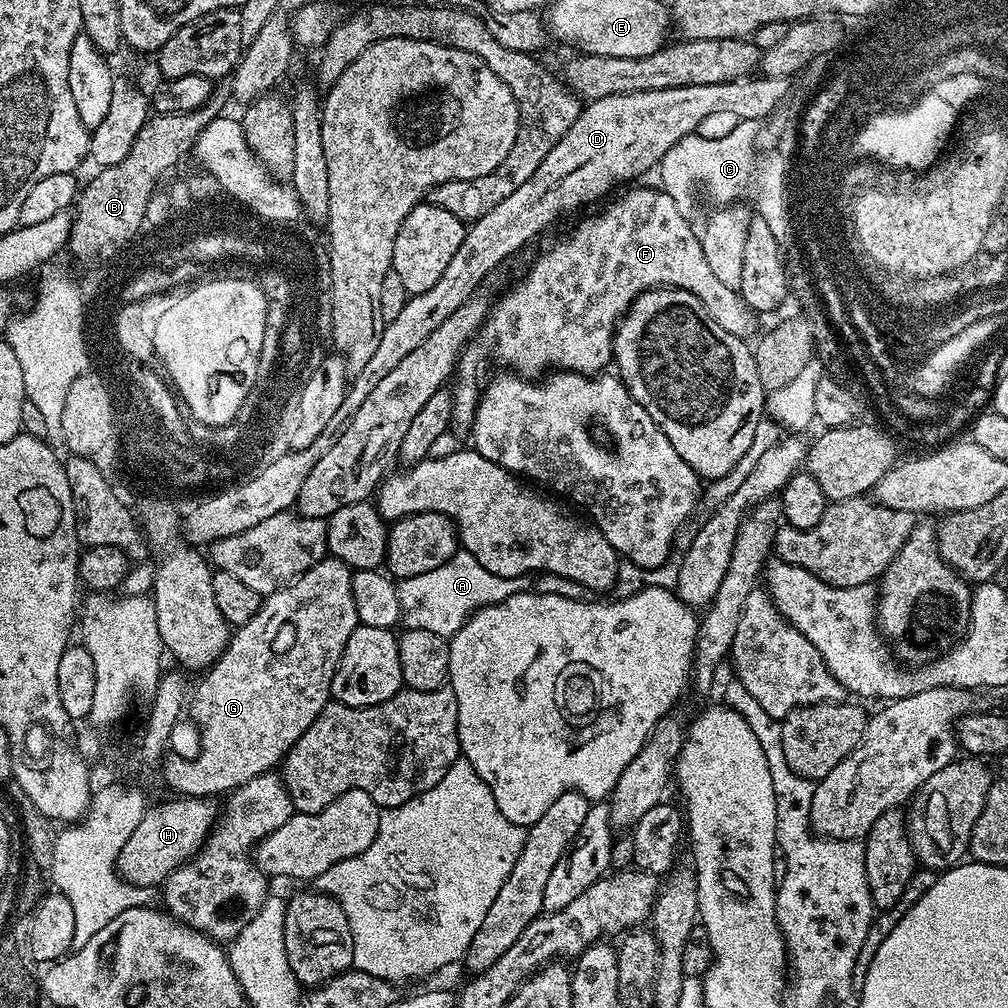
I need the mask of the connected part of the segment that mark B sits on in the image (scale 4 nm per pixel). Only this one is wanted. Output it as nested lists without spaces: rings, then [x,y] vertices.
[[[230,80],[217,81],[211,96],[192,112],[178,115],[155,113],[143,124],[126,158],[115,166],[99,169],[96,176],[81,187],[74,205],[69,244],[82,256],[108,256],[114,252],[138,226],[142,208],[147,198],[157,189],[158,180],[186,156],[195,145],[201,130],[223,115],[228,102],[233,99],[233,84]]]

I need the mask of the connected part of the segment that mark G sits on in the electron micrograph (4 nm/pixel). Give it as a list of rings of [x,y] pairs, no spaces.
[[[325,558],[319,560],[313,568],[306,570],[300,576],[296,577],[292,583],[284,588],[278,589],[274,594],[263,597],[258,614],[254,614],[254,618],[250,618],[250,622],[239,625],[231,633],[229,642],[224,648],[223,654],[217,658],[216,663],[203,673],[204,676],[200,680],[200,685],[193,687],[190,692],[190,703],[187,705],[187,715],[192,715],[192,720],[201,728],[200,732],[200,753],[193,760],[183,760],[180,756],[172,756],[168,761],[165,759],[164,764],[164,780],[173,788],[173,793],[180,796],[207,796],[209,798],[220,798],[225,794],[232,792],[238,786],[242,786],[246,782],[250,782],[250,778],[258,778],[258,774],[263,772],[271,772],[283,761],[288,751],[294,746],[294,742],[298,742],[298,738],[302,738],[302,734],[306,734],[306,730],[310,726],[310,722],[314,722],[314,718],[318,718],[318,714],[330,702],[332,695],[332,679],[336,673],[336,667],[340,664],[340,659],[344,653],[346,642],[350,642],[350,634],[354,634],[354,630],[360,624],[358,618],[358,610],[354,606],[354,590],[352,589],[352,573],[353,570],[335,558]]]

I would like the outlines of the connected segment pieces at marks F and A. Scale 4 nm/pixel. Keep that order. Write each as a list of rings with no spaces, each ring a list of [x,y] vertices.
[[[659,187],[654,188],[636,188],[633,192],[625,194],[621,200],[616,200],[601,216],[592,216],[589,220],[584,220],[565,240],[560,240],[557,244],[552,244],[532,265],[528,268],[528,273],[501,298],[500,301],[491,305],[488,316],[484,319],[484,325],[480,331],[476,333],[474,339],[469,343],[468,347],[462,353],[463,363],[472,364],[476,360],[476,356],[496,356],[496,360],[501,364],[500,368],[511,370],[525,378],[536,378],[541,374],[547,373],[549,370],[567,370],[570,372],[580,372],[583,376],[594,376],[605,371],[607,364],[613,363],[612,340],[616,336],[616,326],[620,323],[622,317],[628,313],[628,308],[637,300],[643,292],[649,292],[652,288],[681,288],[690,294],[694,294],[702,302],[702,306],[706,306],[706,310],[710,310],[710,318],[714,318],[714,322],[718,322],[718,326],[722,326],[730,334],[741,338],[751,337],[751,332],[756,328],[756,320],[753,309],[749,308],[747,300],[745,300],[739,291],[730,286],[726,286],[726,282],[721,282],[714,270],[710,270],[710,265],[706,262],[706,254],[702,254],[702,246],[697,229],[692,229],[690,221],[684,217],[685,209],[682,205],[670,196],[670,194],[661,191]]]
[[[457,550],[442,566],[426,570],[426,574],[414,574],[414,578],[397,583],[400,619],[404,628],[430,630],[430,634],[450,638],[479,608],[497,604],[519,592],[527,592],[533,584],[531,575],[490,574],[490,570],[486,570],[486,566],[482,566],[474,554]]]

